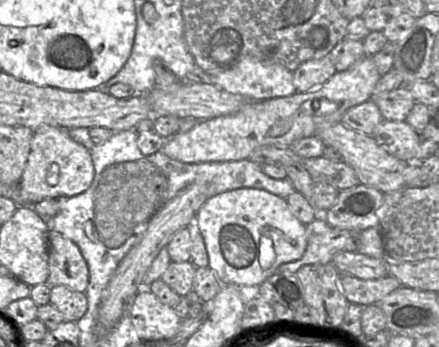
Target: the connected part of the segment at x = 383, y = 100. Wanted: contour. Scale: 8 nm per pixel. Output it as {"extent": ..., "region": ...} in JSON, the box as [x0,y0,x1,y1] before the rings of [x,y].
{"extent":[373,87,416,120],"region":[[[399,87],[373,96],[373,100],[384,120],[406,120],[410,110],[416,103],[408,88]]]}

